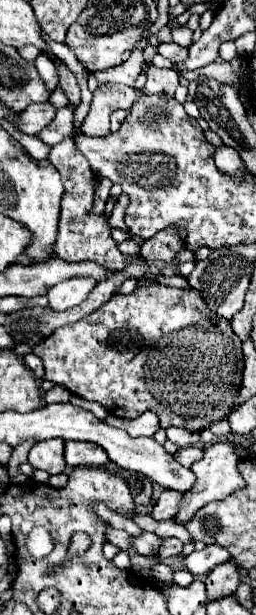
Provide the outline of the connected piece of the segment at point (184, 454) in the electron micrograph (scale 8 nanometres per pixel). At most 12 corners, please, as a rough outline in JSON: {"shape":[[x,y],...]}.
{"shape":[[182,447],[174,453],[174,459],[190,467],[202,459],[202,447]]}

